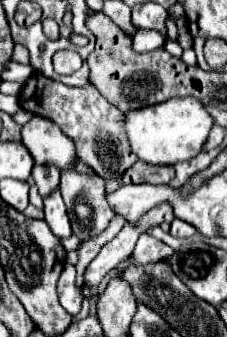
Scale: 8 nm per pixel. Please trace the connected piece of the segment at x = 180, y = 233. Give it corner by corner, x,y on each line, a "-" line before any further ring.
175,218
175,220
171,222
171,230
169,230
169,234
175,236
175,238
191,238
191,236
197,234
197,230
195,230
191,224
187,224
187,222

